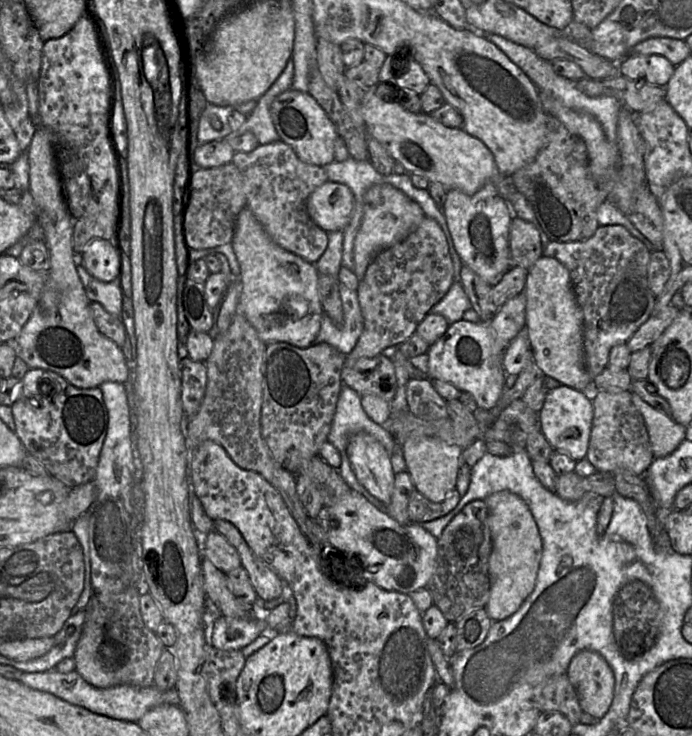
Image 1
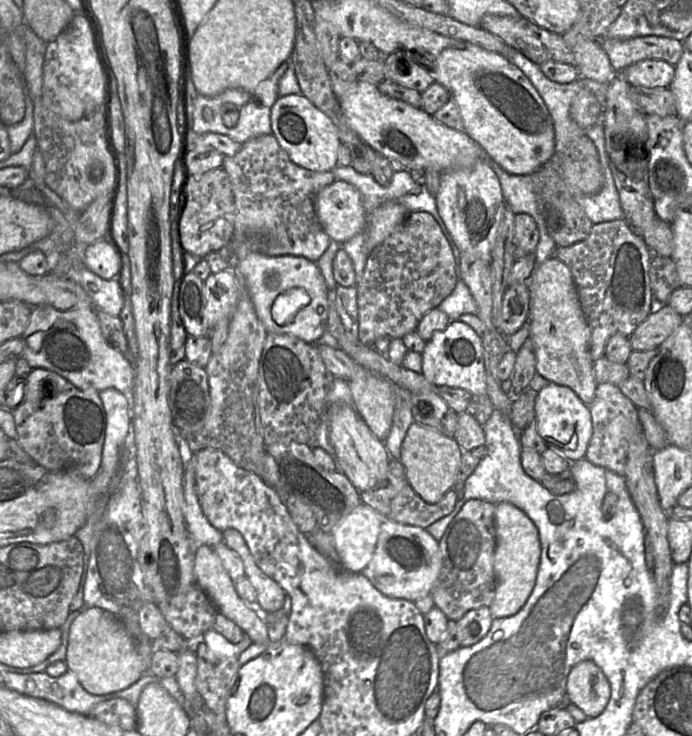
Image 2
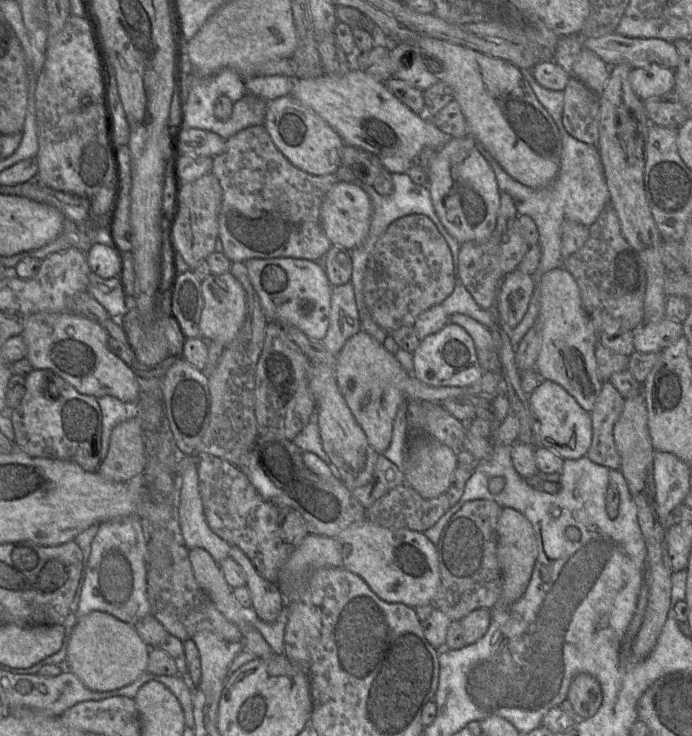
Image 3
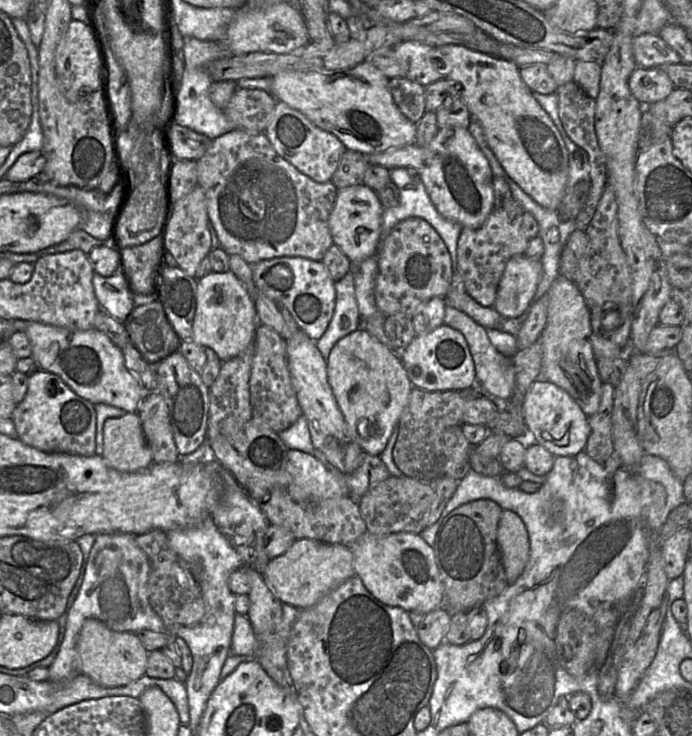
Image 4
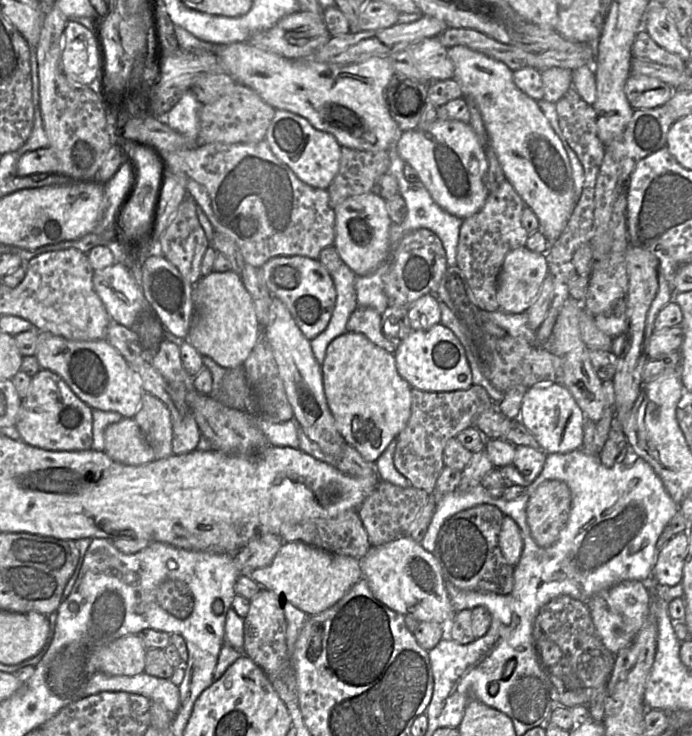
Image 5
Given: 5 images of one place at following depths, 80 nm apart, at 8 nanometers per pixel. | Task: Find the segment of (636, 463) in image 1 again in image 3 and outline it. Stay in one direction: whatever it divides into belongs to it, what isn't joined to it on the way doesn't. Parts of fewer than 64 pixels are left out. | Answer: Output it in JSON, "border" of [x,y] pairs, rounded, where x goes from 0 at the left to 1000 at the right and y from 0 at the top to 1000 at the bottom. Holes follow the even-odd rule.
{"border":[[[873,518],[868,533],[853,561],[855,602],[847,620],[882,639],[897,637],[897,621],[887,599],[887,579],[902,554],[903,541],[886,522]]]}

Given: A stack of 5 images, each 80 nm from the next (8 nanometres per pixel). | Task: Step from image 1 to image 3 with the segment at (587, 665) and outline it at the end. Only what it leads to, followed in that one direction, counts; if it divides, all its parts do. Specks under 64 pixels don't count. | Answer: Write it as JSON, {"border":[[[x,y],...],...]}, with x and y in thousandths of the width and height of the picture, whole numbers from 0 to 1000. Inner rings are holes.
{"border":[[[835,916],[825,927],[819,950],[837,978],[854,976],[863,969],[871,951],[868,932],[855,917]]]}

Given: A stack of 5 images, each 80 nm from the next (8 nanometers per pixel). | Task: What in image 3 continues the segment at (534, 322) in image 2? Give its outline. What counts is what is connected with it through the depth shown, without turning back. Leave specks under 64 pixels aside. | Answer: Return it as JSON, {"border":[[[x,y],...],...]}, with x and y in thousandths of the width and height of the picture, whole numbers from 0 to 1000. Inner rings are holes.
{"border":[[[815,363],[801,364],[782,376],[780,423],[776,436],[780,439],[782,470],[775,489],[775,504],[788,516],[811,524],[845,558],[854,560],[873,520],[866,510],[860,485],[863,457],[857,438],[842,416],[838,393],[829,376]]]}

